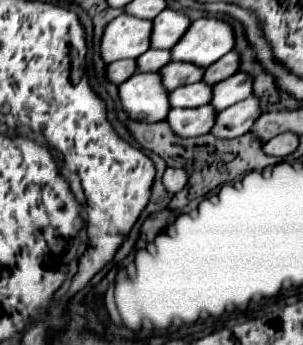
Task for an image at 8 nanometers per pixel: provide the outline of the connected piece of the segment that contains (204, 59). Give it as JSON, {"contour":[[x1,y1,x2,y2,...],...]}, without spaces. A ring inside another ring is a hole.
{"contour":[[201,17,191,23,189,31,171,49,173,61,191,61,209,67,235,47,235,31,223,19]]}

